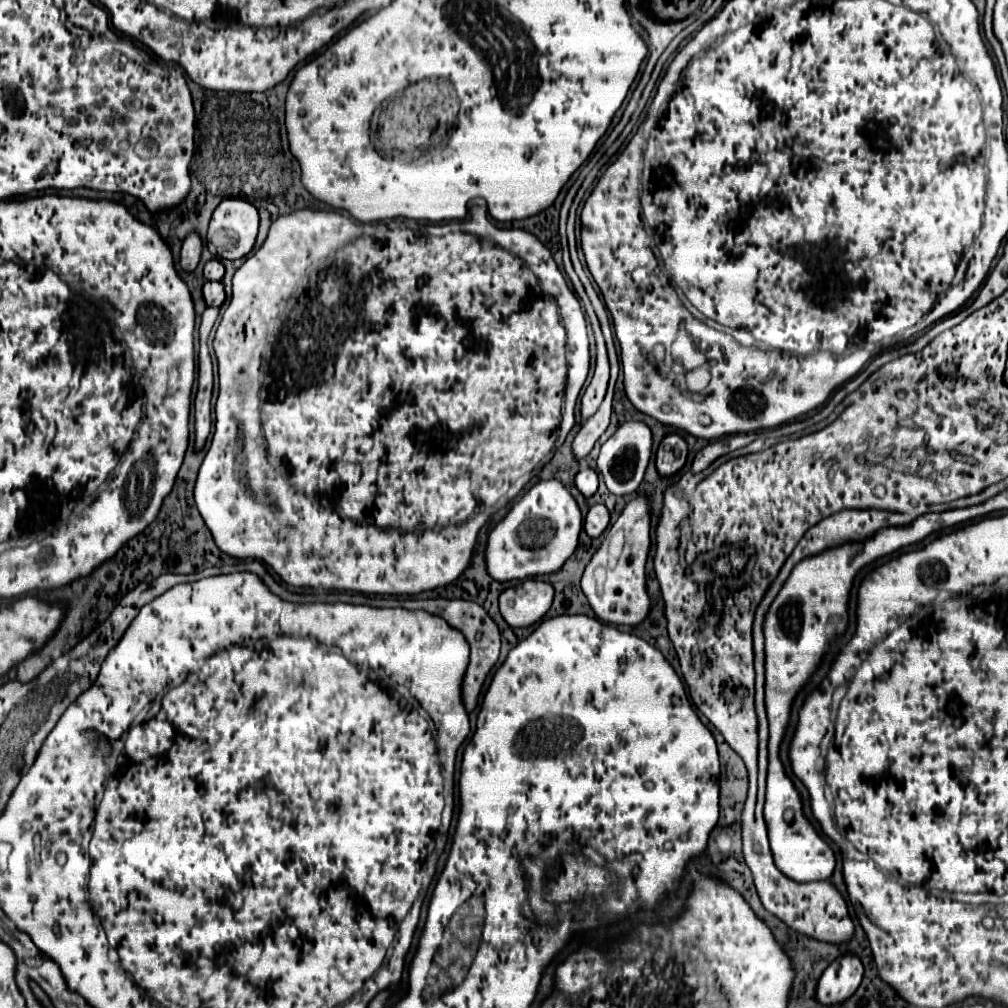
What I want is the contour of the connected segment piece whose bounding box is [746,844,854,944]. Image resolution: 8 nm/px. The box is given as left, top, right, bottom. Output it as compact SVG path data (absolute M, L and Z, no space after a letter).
M752 844L752 848L750 846L746 848L746 852L748 852L746 864L750 866L750 870L758 870L758 872L752 872L754 886L768 912L772 912L774 916L784 920L790 928L794 928L806 936L824 940L824 942L838 944L838 942L846 942L852 936L854 924L848 916L846 902L830 882L804 882L804 884L794 882L776 868L776 864L770 856L750 854L750 852L758 852L758 850L760 848L756 848L754 844Z

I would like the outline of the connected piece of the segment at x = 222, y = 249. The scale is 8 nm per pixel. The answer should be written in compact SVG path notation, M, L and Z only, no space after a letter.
M226 198L212 214L208 248L216 258L236 260L246 256L258 234L258 208L242 198Z

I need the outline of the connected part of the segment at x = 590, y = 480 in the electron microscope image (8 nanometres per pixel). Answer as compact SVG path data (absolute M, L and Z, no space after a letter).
M582 468L582 470L576 474L576 488L578 488L586 498L590 498L590 496L598 490L598 474L596 474L596 470L592 470L592 468Z

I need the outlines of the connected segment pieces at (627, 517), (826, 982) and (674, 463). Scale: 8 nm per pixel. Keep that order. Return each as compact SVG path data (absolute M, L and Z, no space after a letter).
M638 496L628 502L584 570L582 590L596 616L604 622L638 626L650 614L650 594L644 570L650 552L650 520L652 500L648 496Z
M844 952L820 976L816 998L822 1004L840 1004L856 992L862 976L864 968L860 958L854 952Z
M678 434L666 436L656 452L658 474L664 478L670 478L676 472L680 472L686 462L686 454L688 454L688 446L682 436L678 436Z

